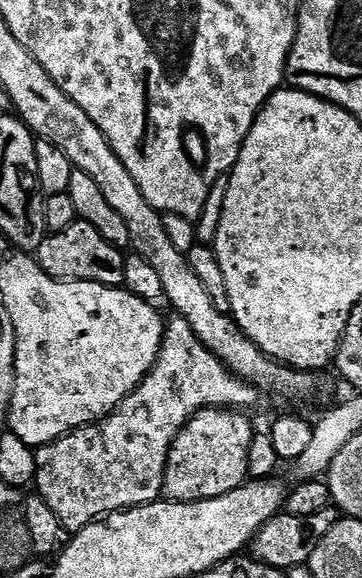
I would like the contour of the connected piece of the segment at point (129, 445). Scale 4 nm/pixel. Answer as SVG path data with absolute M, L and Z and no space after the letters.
M175 315L166 322L163 330L163 346L159 351L159 359L155 363L155 368L148 373L147 378L129 394L123 402L118 405L107 417L102 417L96 421L80 429L75 429L71 433L67 433L63 437L58 437L57 440L51 441L48 445L38 446L34 450L36 459L36 473L34 477L34 488L37 490L37 495L41 499L45 499L45 503L49 503L49 507L57 515L57 519L61 519L61 523L65 523L68 531L78 531L83 529L93 521L98 521L107 516L108 513L117 513L124 509L136 509L138 505L150 505L151 502L160 500L163 492L163 476L165 475L165 467L169 459L169 451L173 447L173 443L177 439L177 435L187 426L189 419L194 413L199 413L205 408L209 409L237 409L240 411L250 410L250 405L255 405L261 397L260 390L254 385L248 385L247 382L235 376L227 366L220 363L217 355L213 355L205 347L205 343L201 343L201 339L197 339L197 335L189 327L189 323L185 323L185 319Z

